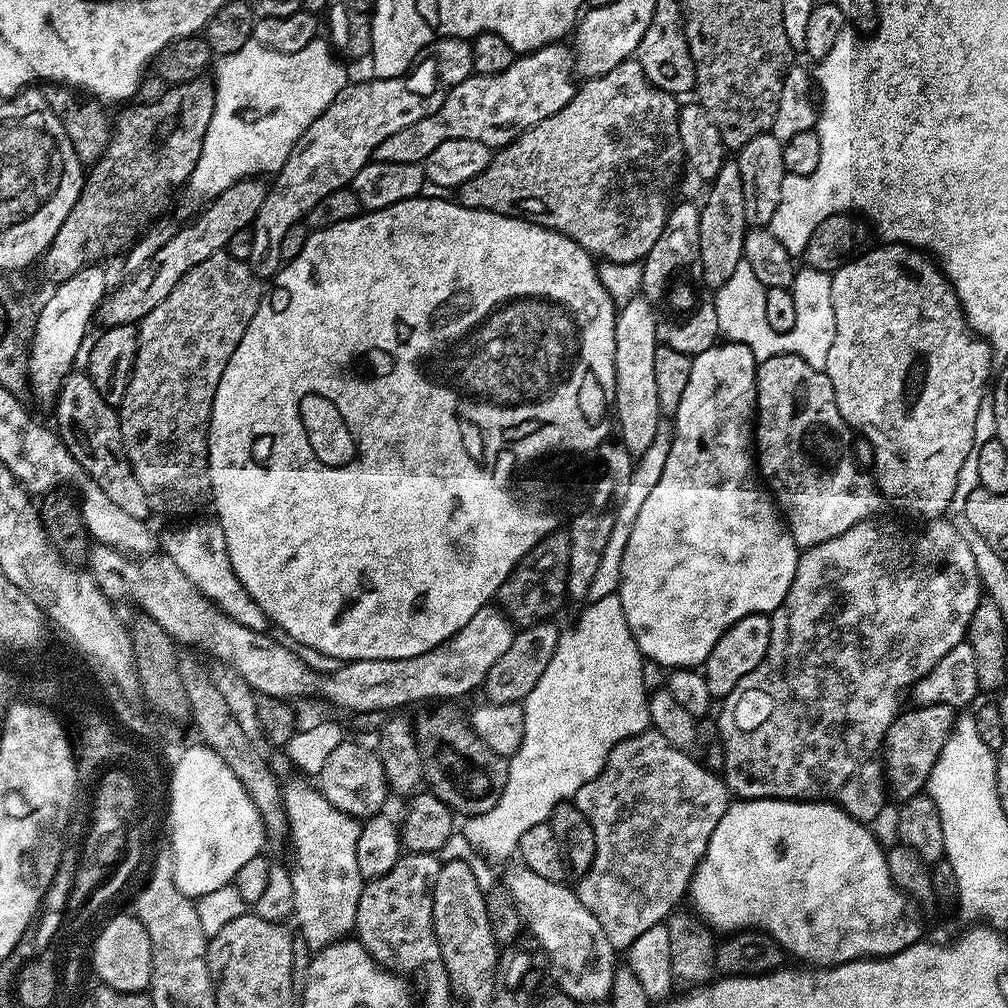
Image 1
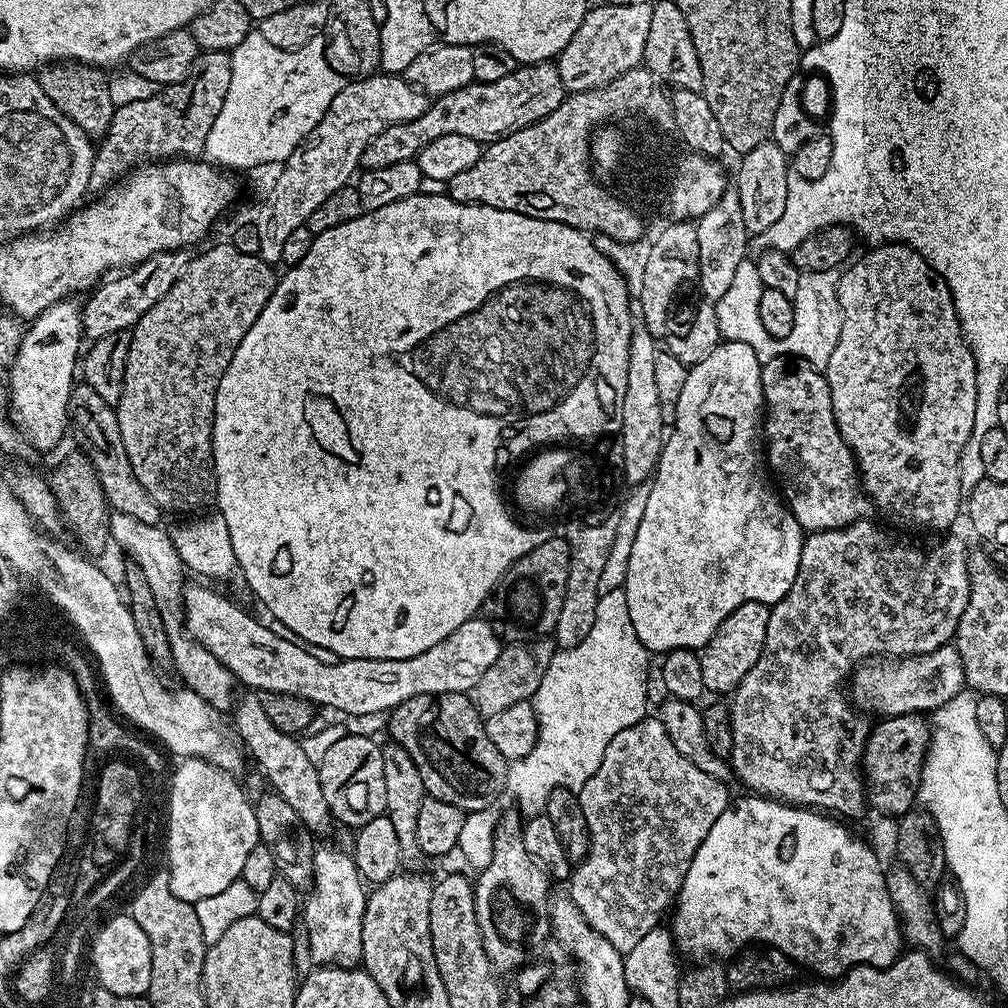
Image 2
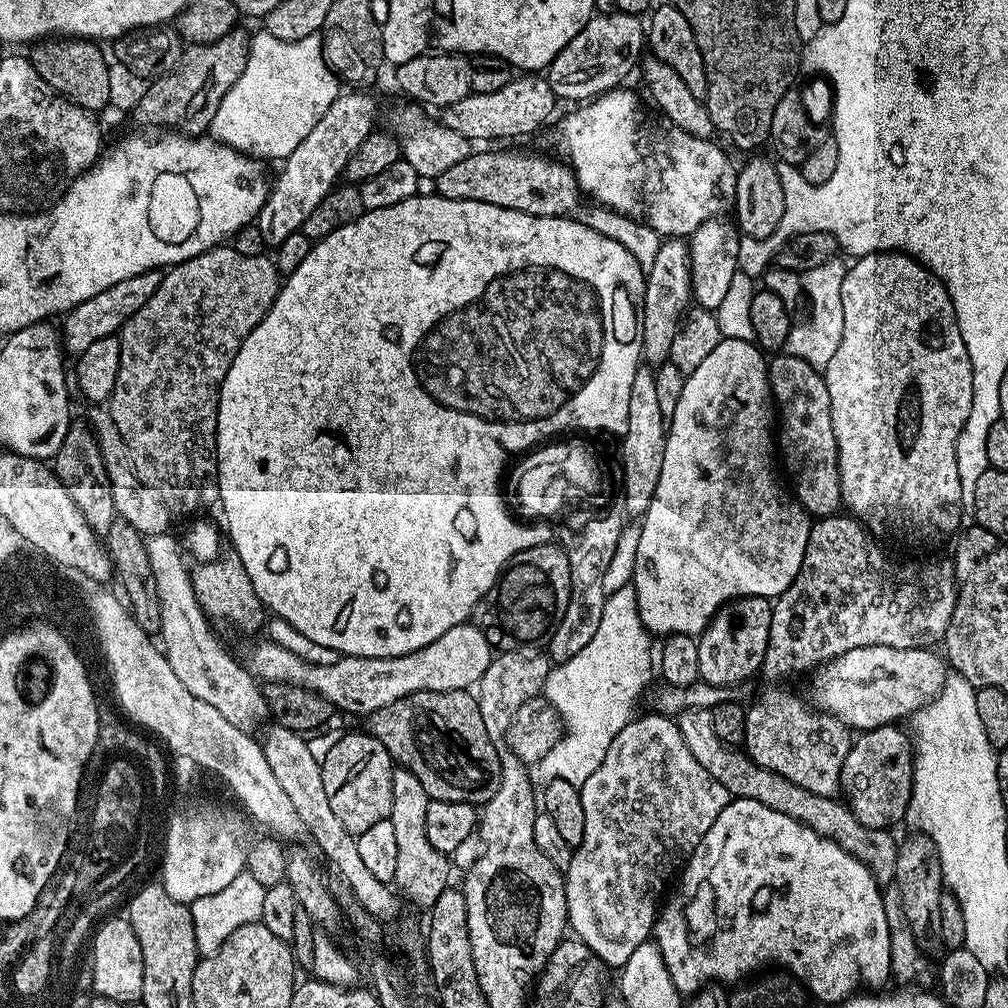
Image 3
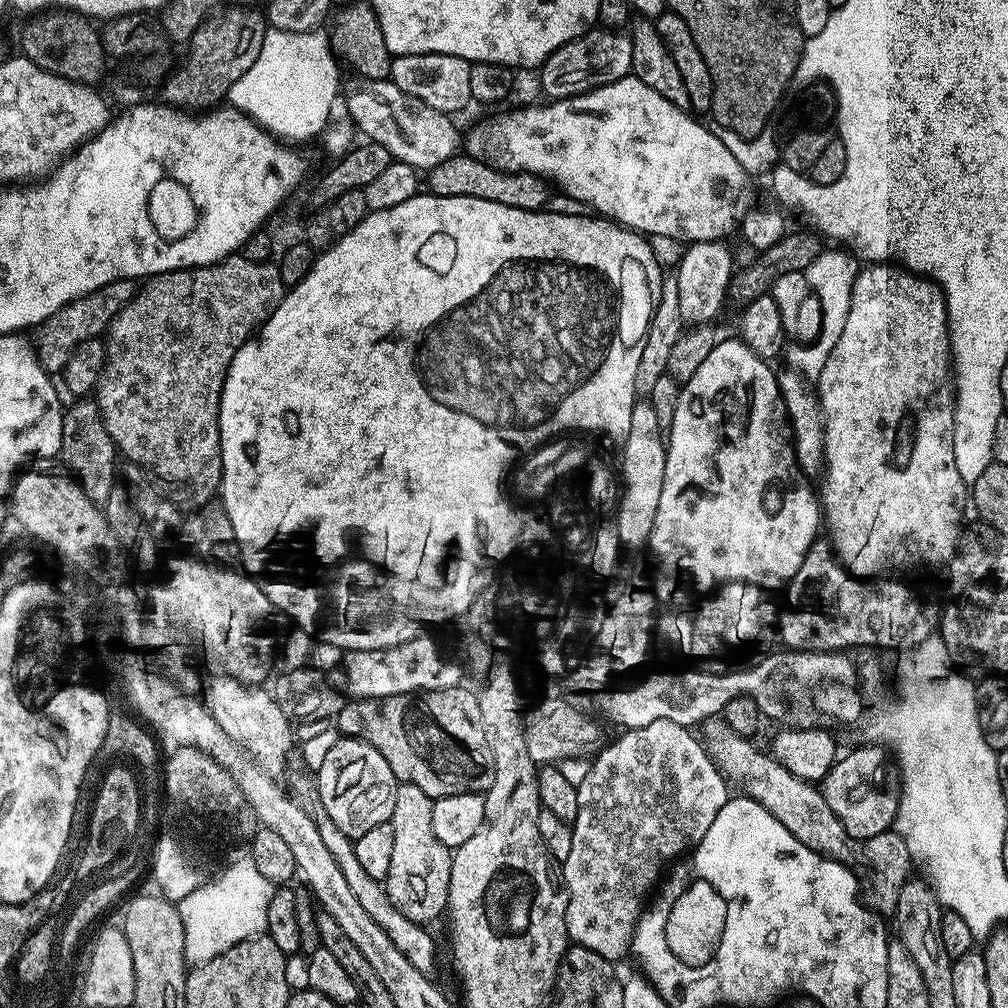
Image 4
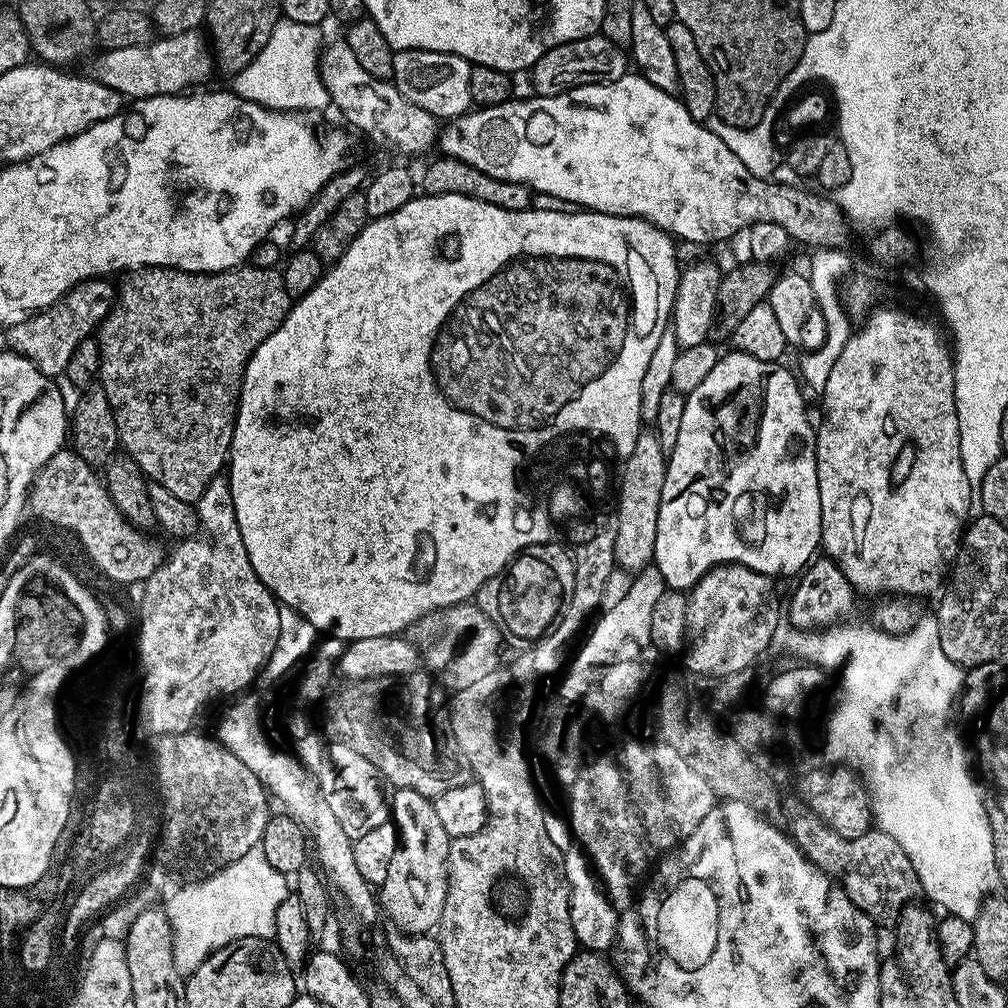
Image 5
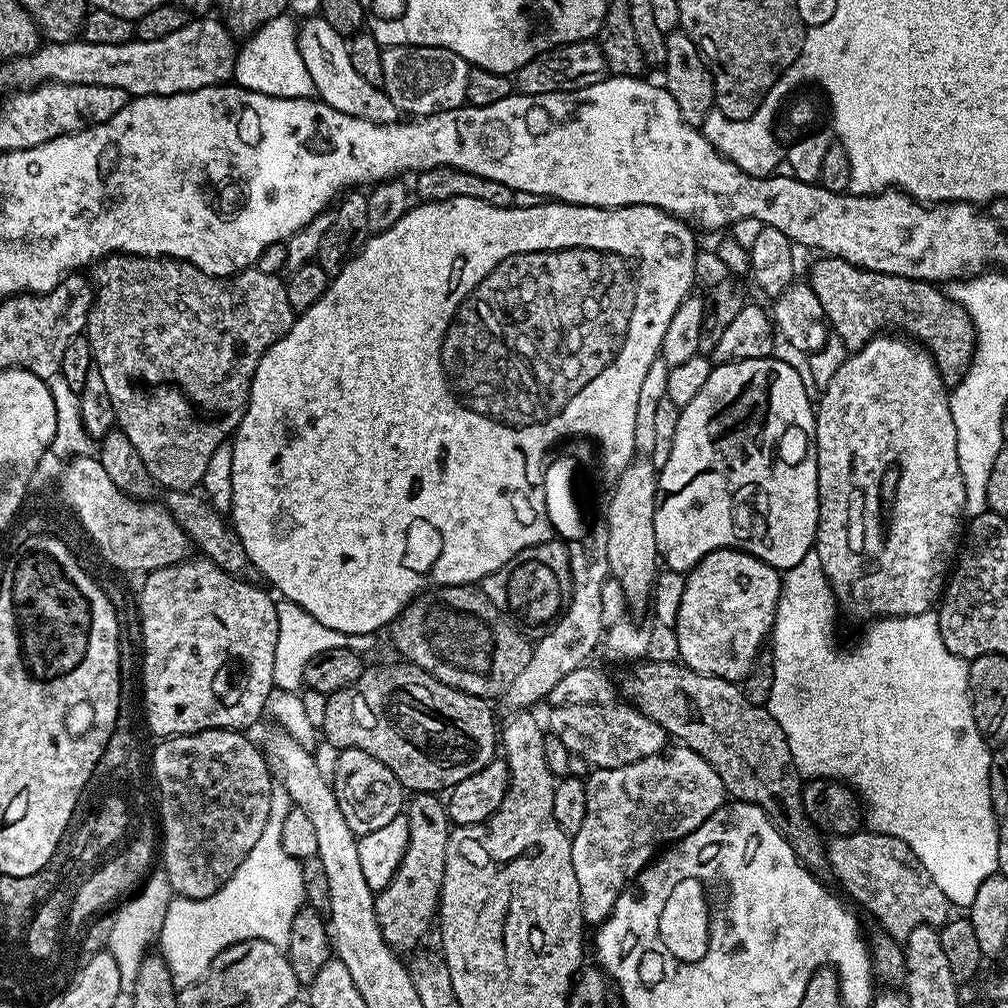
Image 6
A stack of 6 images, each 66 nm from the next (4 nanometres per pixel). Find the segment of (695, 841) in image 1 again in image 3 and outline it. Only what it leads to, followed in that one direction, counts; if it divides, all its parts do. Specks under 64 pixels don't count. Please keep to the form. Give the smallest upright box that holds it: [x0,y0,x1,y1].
[563,714,730,970]

